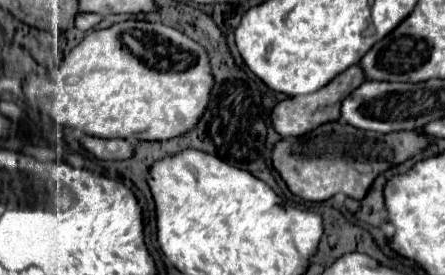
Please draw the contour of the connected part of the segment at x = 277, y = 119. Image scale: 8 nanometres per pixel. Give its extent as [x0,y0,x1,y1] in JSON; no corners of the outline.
[273,65,367,137]

